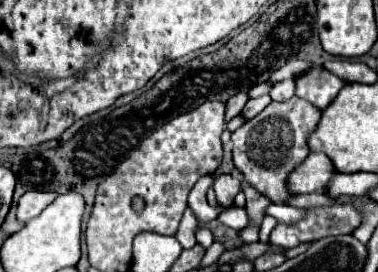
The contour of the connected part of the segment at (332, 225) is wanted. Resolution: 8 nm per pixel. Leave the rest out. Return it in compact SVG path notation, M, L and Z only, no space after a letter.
M352 204L314 206L308 208L306 216L294 224L278 222L270 234L270 242L280 248L294 248L326 236L354 234L360 224L362 212Z

